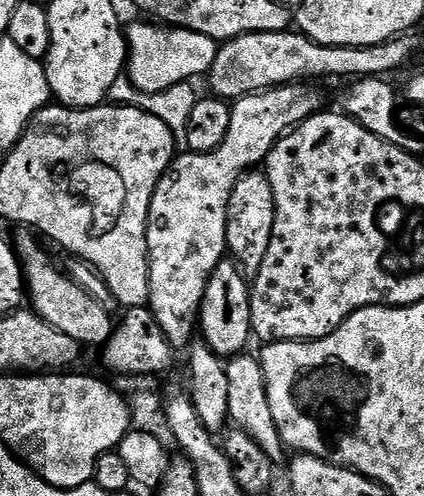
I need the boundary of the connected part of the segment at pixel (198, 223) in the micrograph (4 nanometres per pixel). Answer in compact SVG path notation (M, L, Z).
M294 82L292 84L283 84L280 88L269 88L266 92L256 92L250 96L242 96L240 100L234 100L231 104L231 127L227 130L227 138L223 138L223 142L215 150L210 152L191 152L182 151L173 157L173 161L169 163L169 169L165 171L159 178L159 182L155 186L155 194L149 203L149 213L145 219L145 251L147 253L147 306L155 314L155 322L159 322L159 326L163 326L163 334L169 339L169 344L174 350L188 349L191 341L194 339L195 333L199 328L199 313L201 311L201 303L205 297L207 290L207 282L211 278L211 274L226 259L227 249L227 202L231 202L231 190L235 190L235 182L239 182L239 178L244 172L256 169L258 166L264 165L265 159L269 156L269 151L277 145L277 141L287 133L292 132L298 124L302 124L307 118L317 115L322 111L321 96L313 88L308 88L305 82Z

